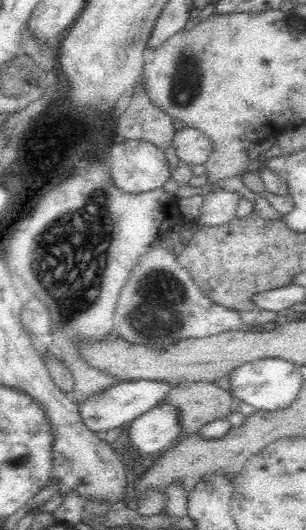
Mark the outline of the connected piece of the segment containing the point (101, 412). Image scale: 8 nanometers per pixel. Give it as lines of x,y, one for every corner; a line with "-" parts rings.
140,379
127,380
126,382
118,381
115,385
107,387
103,393
93,395
89,399
85,399
83,403
78,403
79,414
85,422
85,426
95,433
103,434
108,429
120,427
125,423
132,422
139,415
143,415
145,411
149,411
151,407
155,407
160,403
171,389
171,384
161,380

